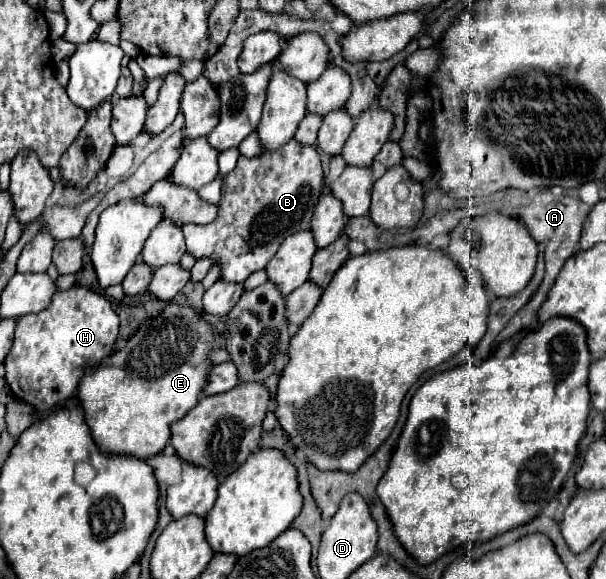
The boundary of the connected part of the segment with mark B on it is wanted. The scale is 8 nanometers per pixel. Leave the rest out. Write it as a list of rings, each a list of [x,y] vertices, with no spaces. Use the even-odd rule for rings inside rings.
[[[294,138],[276,150],[262,152],[256,158],[240,156],[236,168],[224,176],[218,218],[204,226],[184,224],[182,232],[186,238],[188,252],[194,254],[194,258],[208,256],[212,262],[220,260],[224,280],[244,282],[252,272],[266,268],[266,264],[274,258],[274,254],[278,252],[278,246],[286,236],[312,228],[310,222],[312,222],[312,214],[318,204],[318,198],[322,194],[322,180],[324,180],[324,174],[322,174],[320,154],[316,146],[300,144]]]

